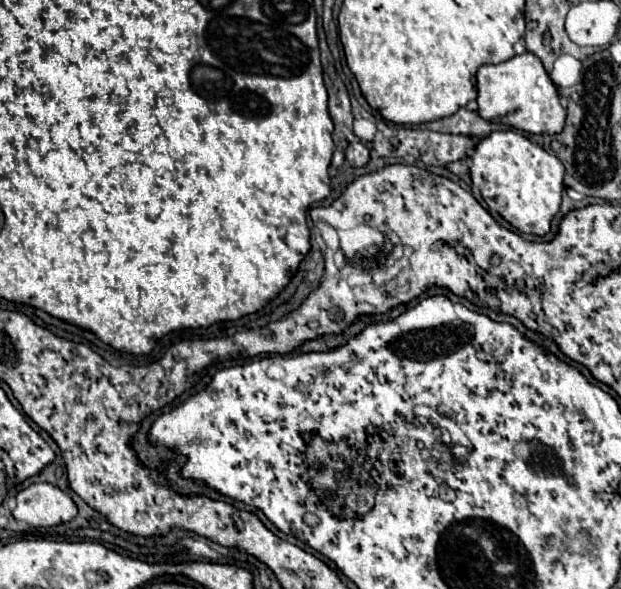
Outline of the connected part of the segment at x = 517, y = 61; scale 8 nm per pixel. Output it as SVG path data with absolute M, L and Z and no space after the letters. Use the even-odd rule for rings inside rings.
M529 52L521 56L513 56L507 62L501 64L487 64L481 66L477 72L477 104L479 104L479 116L489 122L501 122L505 126L529 132L529 134L557 134L563 130L565 124L565 108L561 106L557 88L553 86L549 74L541 66L541 60Z

